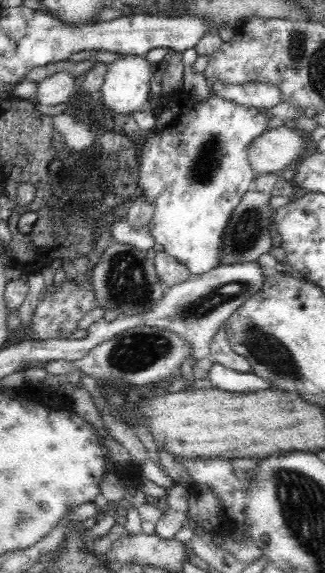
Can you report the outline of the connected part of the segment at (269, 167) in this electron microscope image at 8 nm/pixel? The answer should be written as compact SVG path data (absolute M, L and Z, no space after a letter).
M277 127L273 131L265 131L249 145L248 160L255 173L281 173L289 168L289 163L299 159L305 141L299 133L289 127Z

